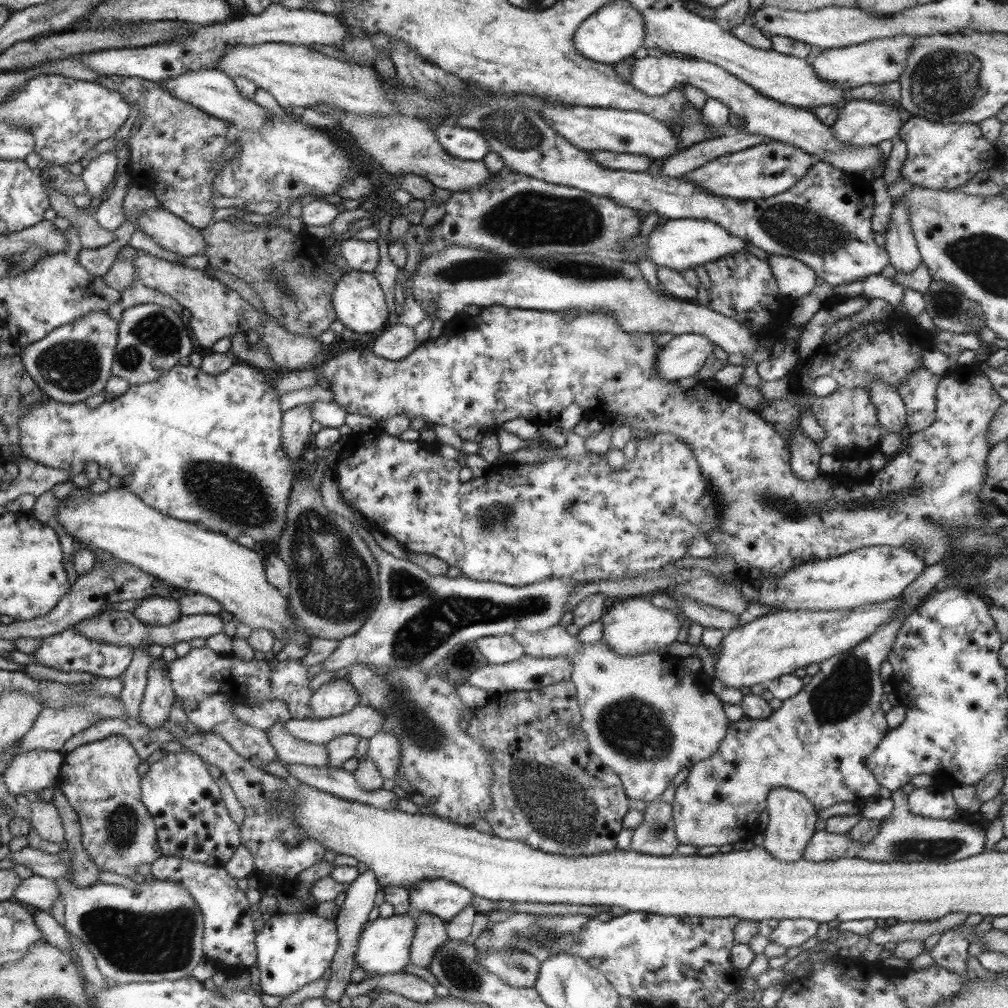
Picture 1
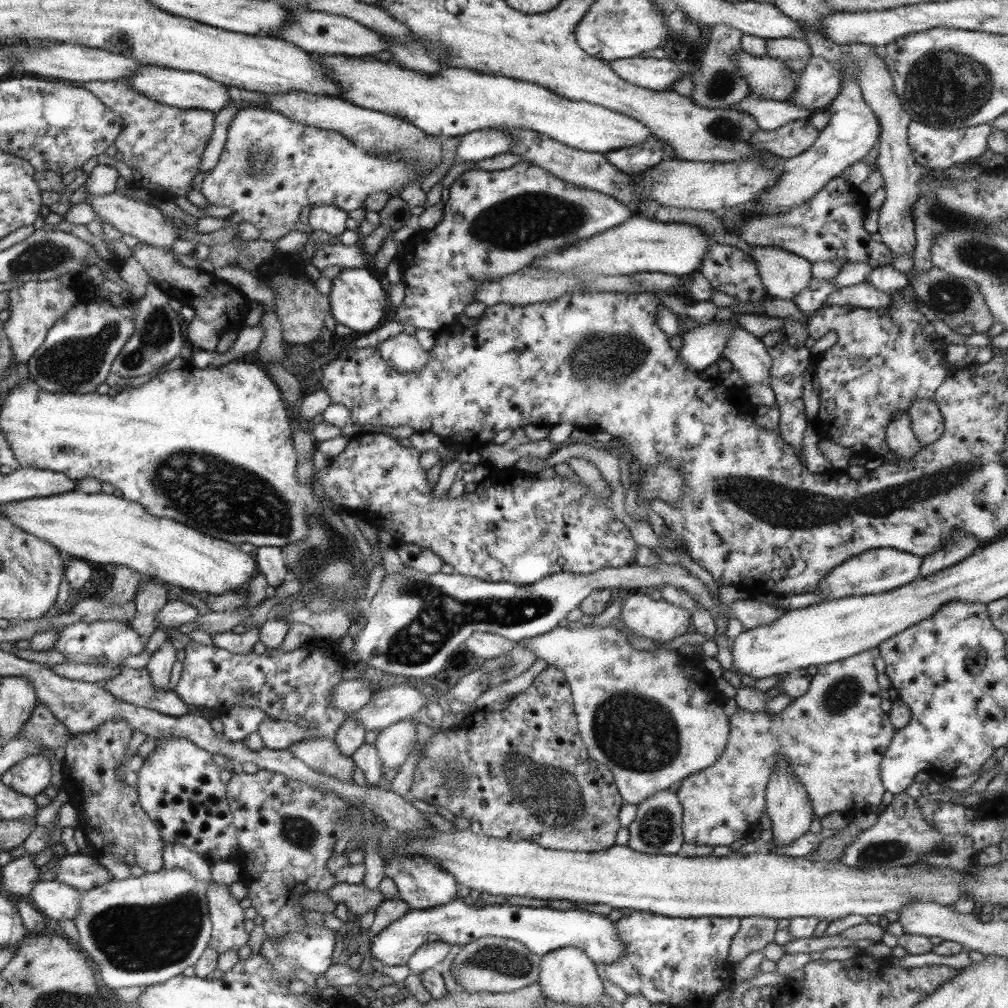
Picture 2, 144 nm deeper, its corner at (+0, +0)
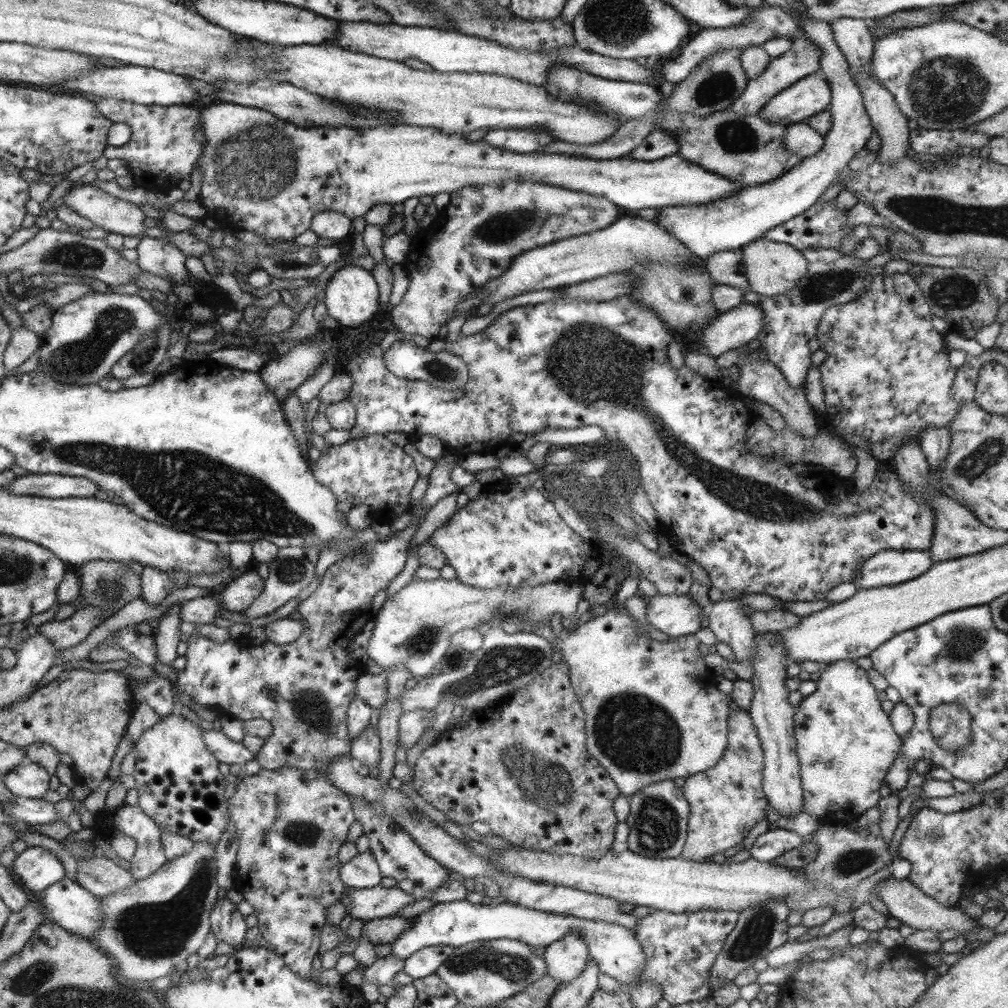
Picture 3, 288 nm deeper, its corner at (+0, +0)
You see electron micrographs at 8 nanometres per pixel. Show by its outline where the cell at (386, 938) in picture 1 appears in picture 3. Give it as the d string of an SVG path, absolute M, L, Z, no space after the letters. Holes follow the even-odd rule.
M467 900L435 904L431 910L411 920L411 926L401 936L397 936L397 940L391 944L391 954L405 962L405 958L415 956L417 952L421 952L421 948L429 948L429 946L459 948L465 944L487 942L487 940L515 940L533 950L533 948L547 948L555 940L561 940L561 936L565 936L567 932L581 934L581 940L585 942L589 950L589 960L593 960L599 972L611 976L621 988L627 988L627 984L633 984L635 980L639 980L645 968L645 954L641 952L641 946L637 944L635 934L627 932L625 928L615 926L615 924L605 924L605 922L543 914L543 912L525 910L513 904L505 904L505 902L497 906L489 906L489 902L469 904Z

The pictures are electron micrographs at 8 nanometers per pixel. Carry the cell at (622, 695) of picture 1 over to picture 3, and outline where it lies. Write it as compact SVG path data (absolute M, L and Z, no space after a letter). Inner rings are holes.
M613 608L549 642L569 668L571 690L583 706L587 752L609 772L625 798L647 784L667 778L689 778L713 768L727 748L727 718L731 712L729 704L733 702L731 696L717 690L715 674L703 664L703 654L699 654L697 648L699 640L693 634L657 642L649 636L641 636L635 626L637 620Z

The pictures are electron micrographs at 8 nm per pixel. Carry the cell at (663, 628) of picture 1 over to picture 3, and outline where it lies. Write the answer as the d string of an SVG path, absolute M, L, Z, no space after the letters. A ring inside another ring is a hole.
M657 594L647 602L647 622L669 638L689 636L703 628L703 610L687 594Z

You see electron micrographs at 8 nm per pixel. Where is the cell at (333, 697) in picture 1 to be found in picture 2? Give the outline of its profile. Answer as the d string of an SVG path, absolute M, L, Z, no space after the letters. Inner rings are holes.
M343 680L335 686L333 696L331 696L331 704L339 710L343 710L347 716L355 714L357 710L365 708L369 704L369 700L373 698L373 690L367 682L363 680Z

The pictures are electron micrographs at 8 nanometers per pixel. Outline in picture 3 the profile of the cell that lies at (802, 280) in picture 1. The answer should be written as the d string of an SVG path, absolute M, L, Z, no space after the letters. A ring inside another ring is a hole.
M763 238L743 246L741 258L743 258L743 268L745 268L745 278L749 282L749 290L761 294L763 298L771 298L775 294L789 290L805 274L807 264L809 264L801 256L801 252L795 250L793 246L775 244L773 240L763 240Z

